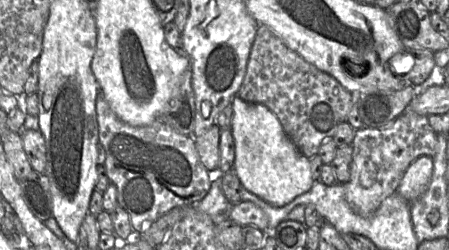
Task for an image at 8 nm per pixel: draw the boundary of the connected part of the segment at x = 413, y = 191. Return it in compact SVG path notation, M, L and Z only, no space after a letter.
M427 155L418 157L406 170L397 192L412 203L427 189L432 172L433 157Z

